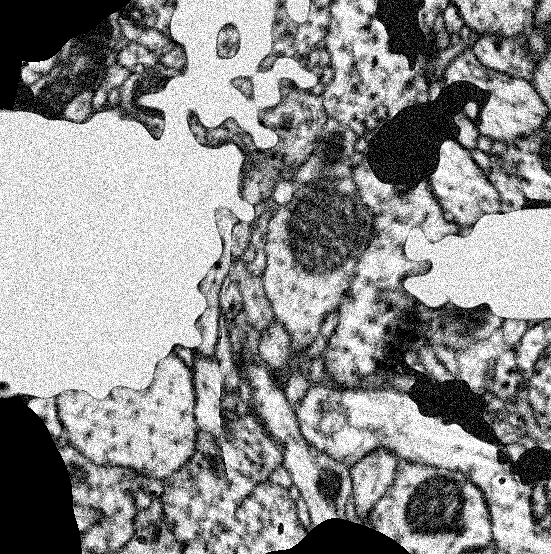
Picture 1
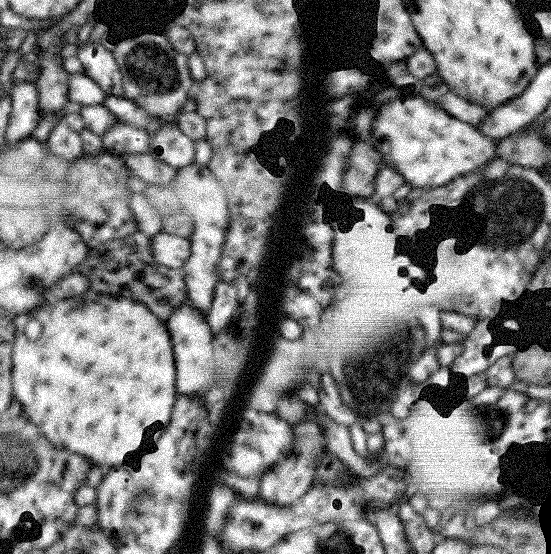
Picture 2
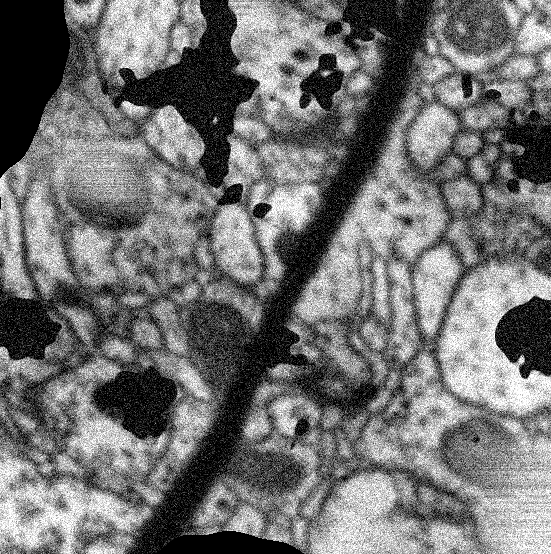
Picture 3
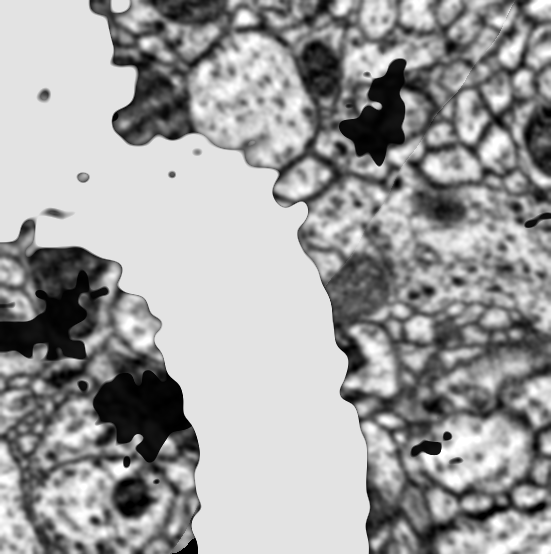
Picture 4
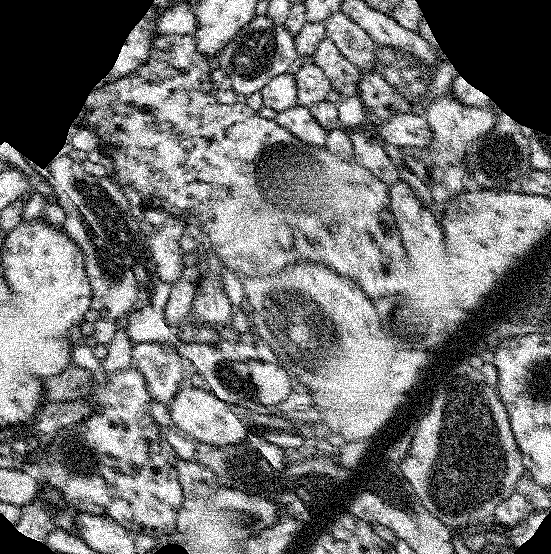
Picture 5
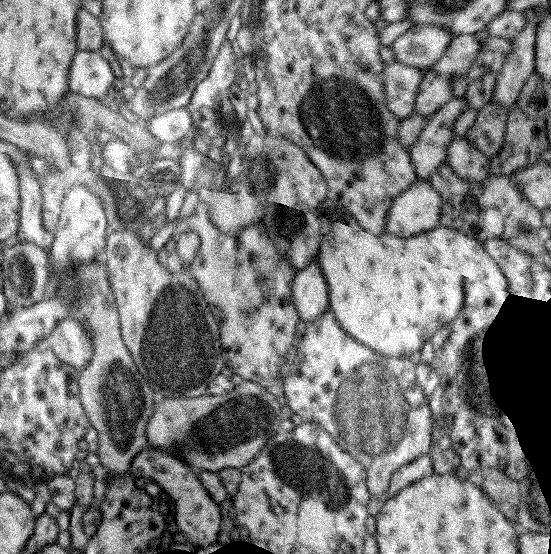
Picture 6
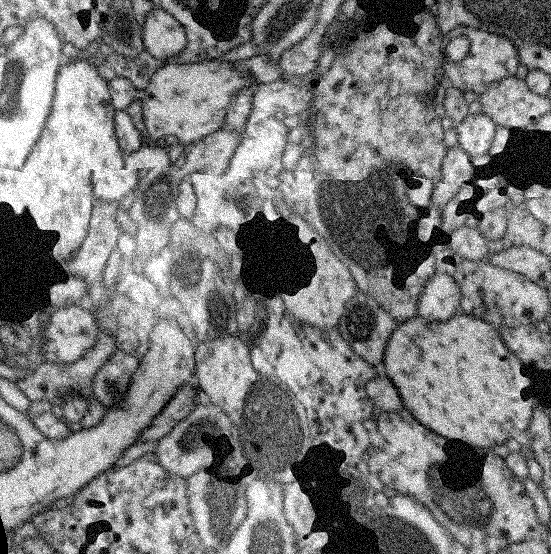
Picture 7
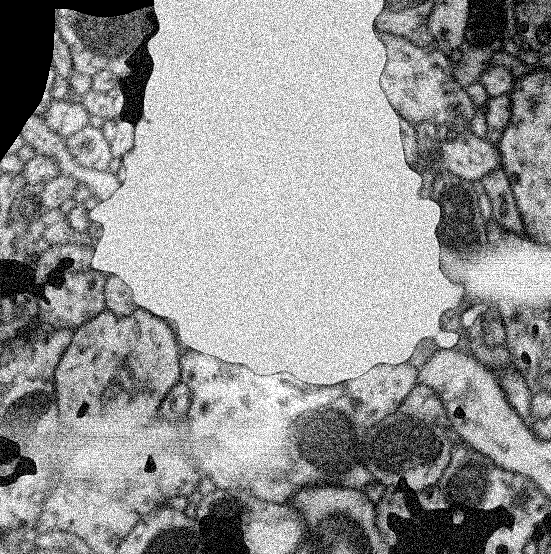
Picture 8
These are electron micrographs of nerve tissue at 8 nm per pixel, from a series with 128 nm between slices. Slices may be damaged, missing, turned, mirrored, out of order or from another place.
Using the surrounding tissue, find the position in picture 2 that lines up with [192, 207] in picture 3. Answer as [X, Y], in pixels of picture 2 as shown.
[415, 221]

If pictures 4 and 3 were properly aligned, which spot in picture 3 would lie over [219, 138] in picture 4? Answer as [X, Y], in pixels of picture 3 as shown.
[465, 369]

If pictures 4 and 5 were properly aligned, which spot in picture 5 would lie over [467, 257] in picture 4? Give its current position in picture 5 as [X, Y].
[239, 191]

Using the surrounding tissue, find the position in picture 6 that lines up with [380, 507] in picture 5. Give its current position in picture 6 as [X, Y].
[103, 409]

